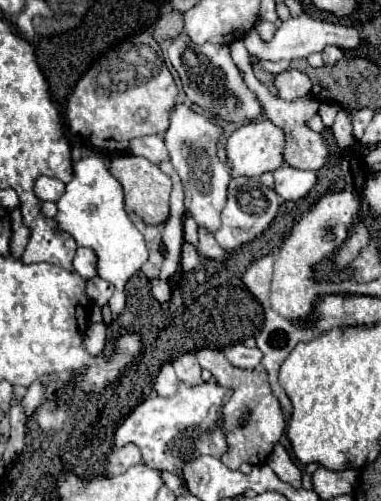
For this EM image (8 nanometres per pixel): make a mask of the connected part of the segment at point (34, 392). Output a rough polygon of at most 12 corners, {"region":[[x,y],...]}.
{"region":[[33,383],[21,403],[27,417],[43,403],[41,383]]}

